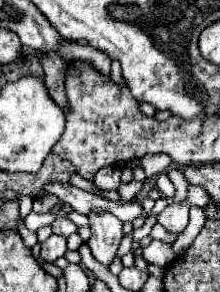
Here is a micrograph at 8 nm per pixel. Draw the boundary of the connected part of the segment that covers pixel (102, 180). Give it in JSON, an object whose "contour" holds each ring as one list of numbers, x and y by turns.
{"contour":[[103,167,103,169,99,169,99,171,95,173,93,183,95,183,97,187,101,187,101,189,117,189,117,185,121,183,119,173,121,173,119,167]]}

